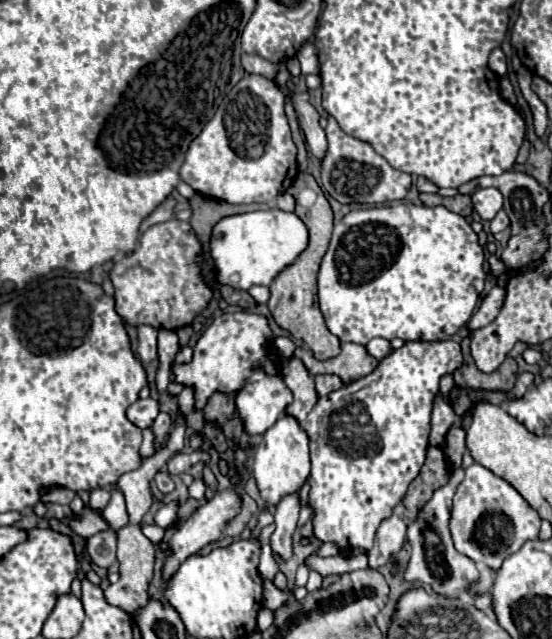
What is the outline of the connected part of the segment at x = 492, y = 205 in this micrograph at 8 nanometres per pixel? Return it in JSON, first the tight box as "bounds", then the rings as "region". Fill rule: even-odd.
{"bounds":[471,187,503,221],"region":[[[493,187],[477,189],[471,195],[471,203],[481,219],[491,221],[495,217],[495,213],[503,207],[503,195],[499,193],[499,189],[493,189]]]}

